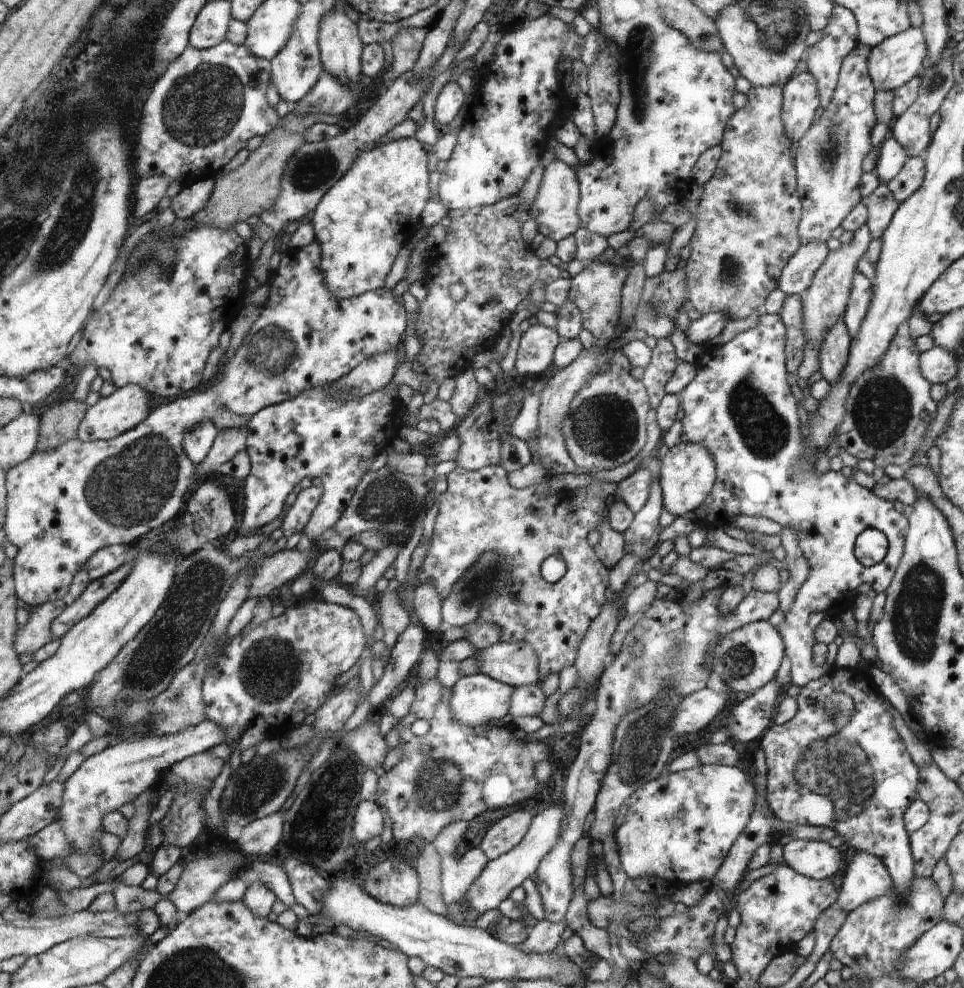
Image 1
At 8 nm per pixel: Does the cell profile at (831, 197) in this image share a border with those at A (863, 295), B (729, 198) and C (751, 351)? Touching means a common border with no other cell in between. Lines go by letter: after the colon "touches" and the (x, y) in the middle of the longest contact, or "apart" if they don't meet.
A: apart
B: touches (800, 203)
C: apart

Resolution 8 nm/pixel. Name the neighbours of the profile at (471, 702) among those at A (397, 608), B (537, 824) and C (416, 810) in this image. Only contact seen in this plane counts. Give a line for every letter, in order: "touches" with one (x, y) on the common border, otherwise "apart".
A: apart
B: apart
C: touches (466, 725)

